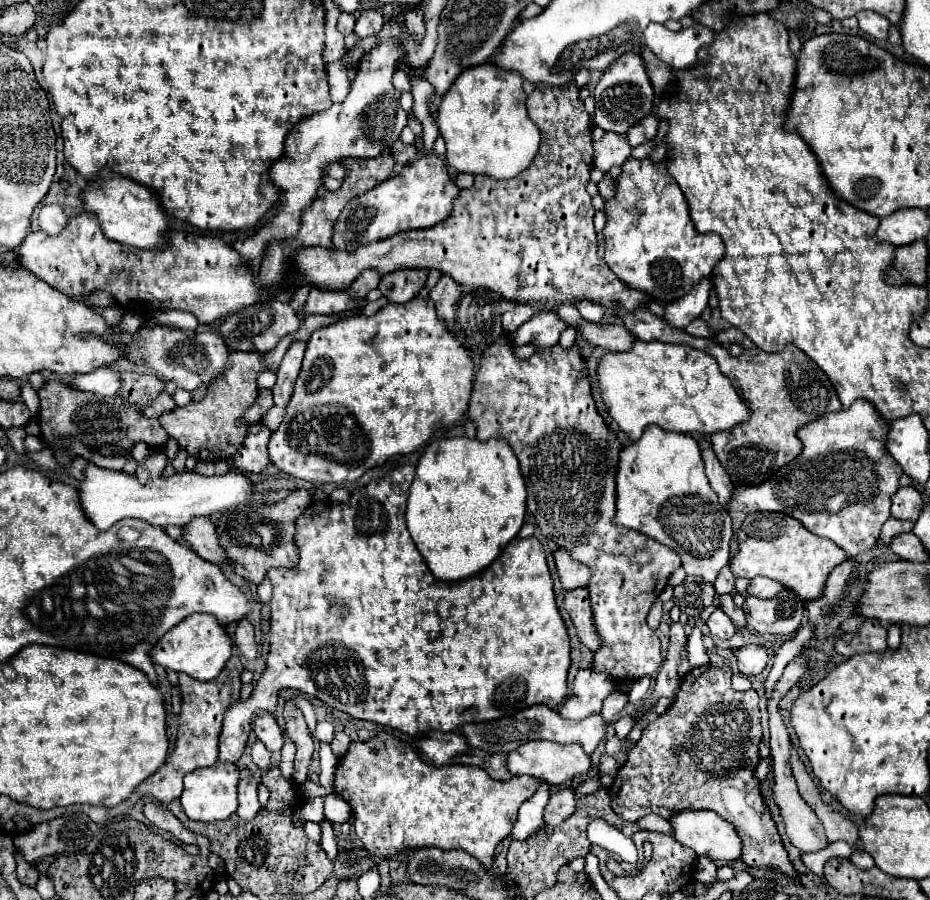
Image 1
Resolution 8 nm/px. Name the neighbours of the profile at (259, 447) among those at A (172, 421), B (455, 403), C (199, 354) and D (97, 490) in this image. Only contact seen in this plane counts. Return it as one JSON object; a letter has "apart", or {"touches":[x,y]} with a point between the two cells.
{"A":{"touches":[243,442]},"B":{"touches":[267,448]},"C":"apart","D":{"touches":[242,469]}}

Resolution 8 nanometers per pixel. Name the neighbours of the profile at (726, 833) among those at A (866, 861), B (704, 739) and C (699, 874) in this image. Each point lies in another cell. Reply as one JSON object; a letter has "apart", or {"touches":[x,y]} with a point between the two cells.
{"A":"apart","B":{"touches":[720,816]},"C":{"touches":[708,857]}}

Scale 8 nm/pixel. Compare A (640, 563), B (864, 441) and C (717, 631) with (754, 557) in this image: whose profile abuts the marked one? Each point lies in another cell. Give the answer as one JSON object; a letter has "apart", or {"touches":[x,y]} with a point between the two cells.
{"A":"apart","B":{"touches":[800,522]},"C":"apart"}

